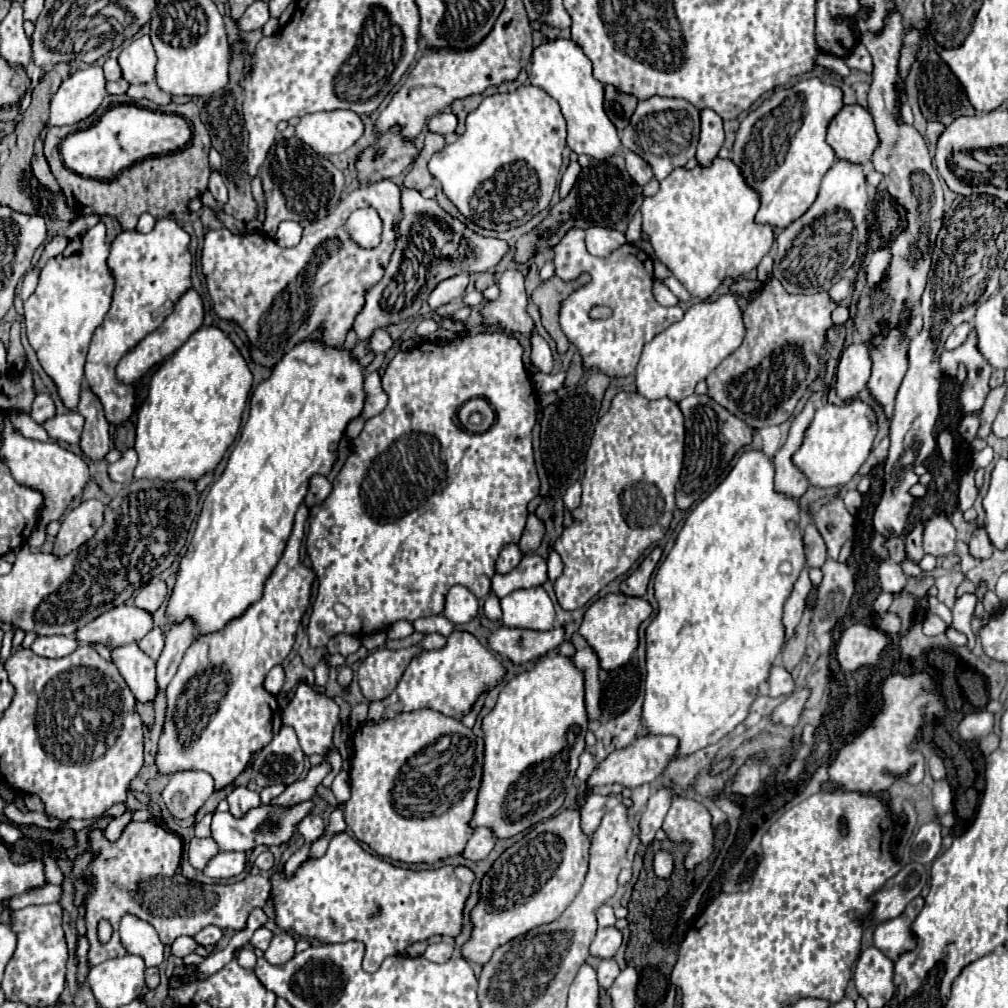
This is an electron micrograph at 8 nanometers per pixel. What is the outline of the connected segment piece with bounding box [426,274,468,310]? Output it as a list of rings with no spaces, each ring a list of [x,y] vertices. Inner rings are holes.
[[[458,274],[458,276],[454,276],[454,278],[448,278],[448,280],[440,282],[440,284],[432,290],[432,294],[428,296],[426,302],[428,302],[428,306],[430,306],[432,310],[436,310],[436,308],[440,308],[442,304],[454,300],[456,296],[462,296],[464,290],[466,290],[466,286],[468,286],[468,276],[466,276],[466,274]]]

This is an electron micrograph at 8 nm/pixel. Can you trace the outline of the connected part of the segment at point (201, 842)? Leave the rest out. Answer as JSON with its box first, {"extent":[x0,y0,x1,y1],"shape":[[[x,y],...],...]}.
{"extent":[188,838,218,870],"shape":[[[192,838],[188,846],[188,860],[196,870],[202,870],[206,862],[218,854],[218,846],[214,846],[212,838]]]}

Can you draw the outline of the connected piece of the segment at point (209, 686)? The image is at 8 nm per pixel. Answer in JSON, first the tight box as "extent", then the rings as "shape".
{"extent":[156,502,314,790],"shape":[[[302,502],[292,534],[288,538],[286,550],[276,564],[274,572],[270,574],[264,596],[254,602],[240,618],[230,622],[218,634],[210,634],[204,638],[196,638],[184,654],[184,660],[172,678],[166,690],[166,718],[164,728],[158,740],[158,754],[156,754],[156,768],[158,774],[176,774],[182,770],[202,770],[214,778],[214,788],[222,790],[242,774],[250,762],[250,758],[260,752],[282,728],[282,710],[274,694],[264,690],[264,678],[268,670],[288,656],[298,624],[310,604],[310,588],[314,582],[314,570],[306,568],[300,562],[300,544],[304,538],[304,522],[308,518],[308,506]]]}

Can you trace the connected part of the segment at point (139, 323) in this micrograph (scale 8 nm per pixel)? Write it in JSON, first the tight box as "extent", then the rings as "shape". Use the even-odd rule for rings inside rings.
{"extent":[84,218,192,424],"shape":[[[172,218],[158,220],[150,234],[138,234],[136,230],[122,232],[112,244],[108,266],[116,278],[116,290],[110,312],[92,336],[84,368],[84,378],[94,394],[98,394],[106,418],[112,424],[128,420],[134,410],[134,386],[118,382],[114,368],[122,354],[134,348],[146,334],[154,332],[174,310],[178,298],[188,292],[192,270],[192,254],[188,244],[190,236]]]}

